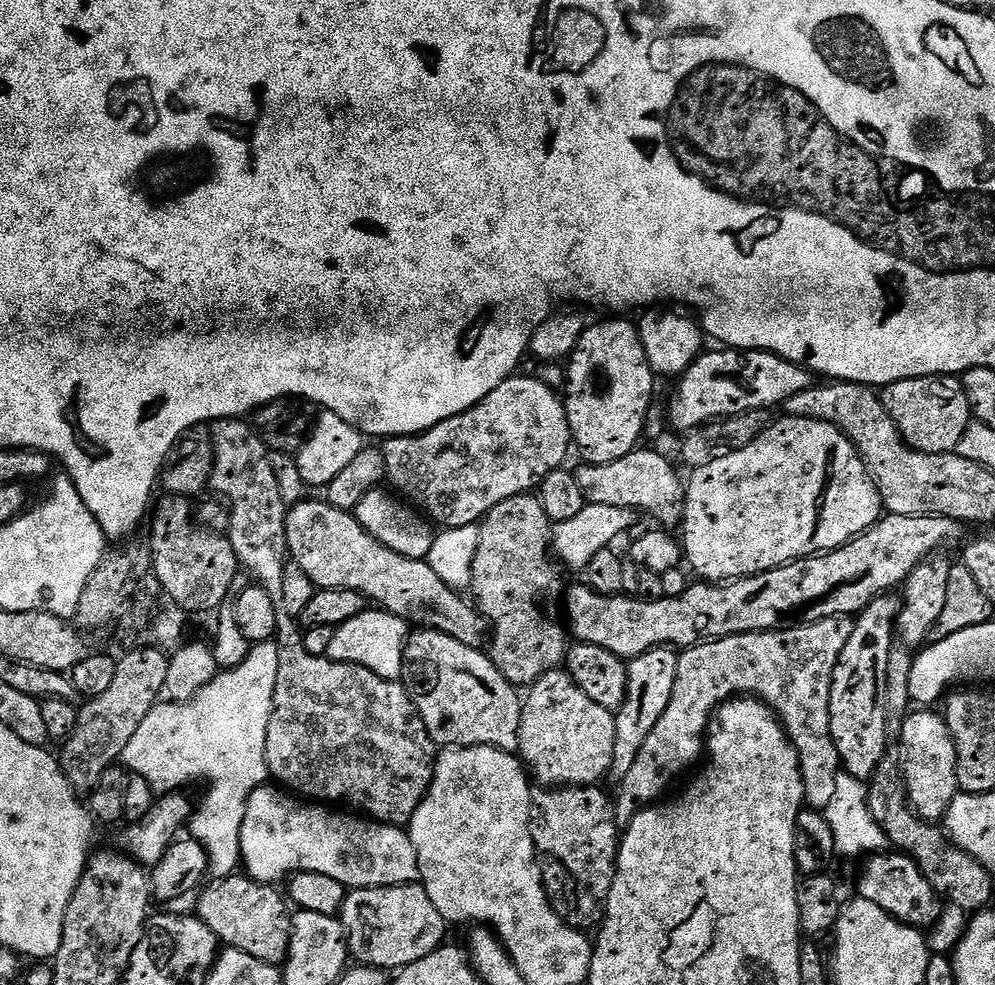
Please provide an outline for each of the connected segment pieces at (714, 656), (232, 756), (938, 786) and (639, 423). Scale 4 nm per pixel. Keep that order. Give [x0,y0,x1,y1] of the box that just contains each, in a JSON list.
[[614,616,856,825],[122,642,278,881],[899,710,960,822],[562,318,658,464]]

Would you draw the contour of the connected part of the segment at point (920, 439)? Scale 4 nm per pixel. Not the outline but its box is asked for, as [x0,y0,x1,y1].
[879,376,974,454]

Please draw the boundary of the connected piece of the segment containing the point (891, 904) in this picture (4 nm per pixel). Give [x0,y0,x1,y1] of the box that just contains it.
[856,850,942,929]

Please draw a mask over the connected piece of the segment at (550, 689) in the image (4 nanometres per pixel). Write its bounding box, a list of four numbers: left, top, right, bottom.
[519,670,615,788]

